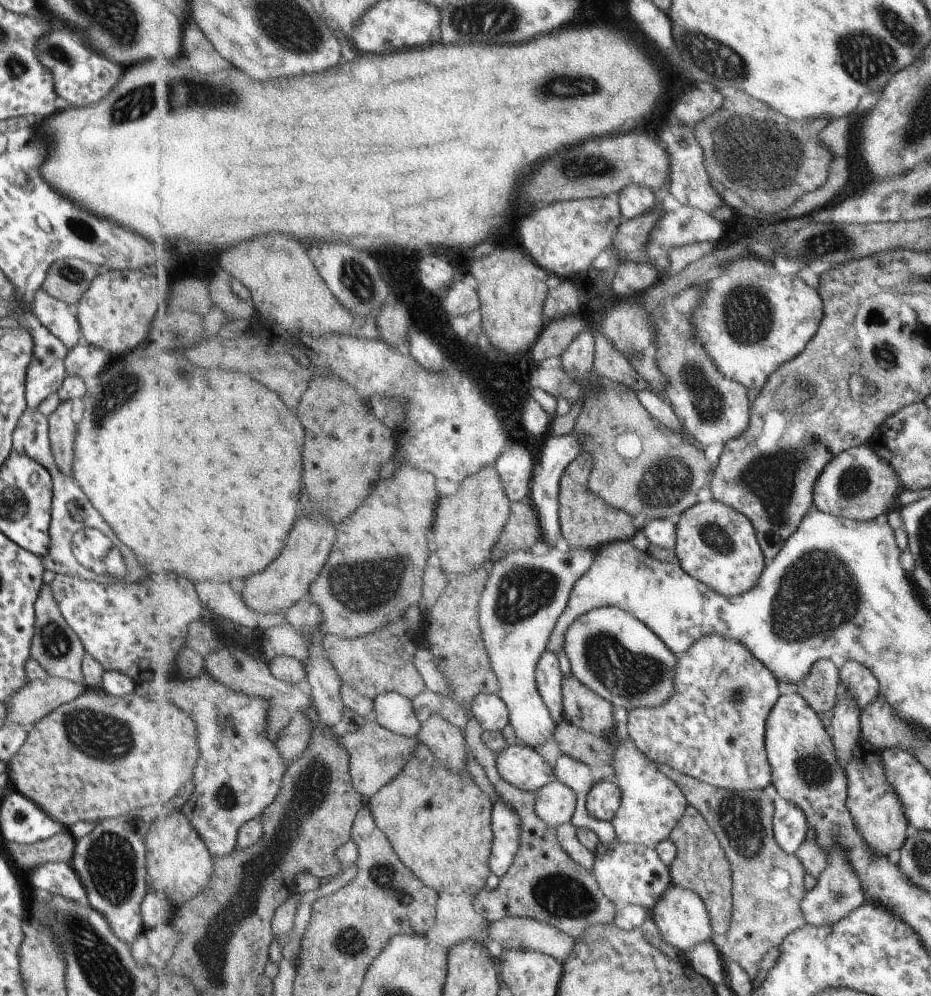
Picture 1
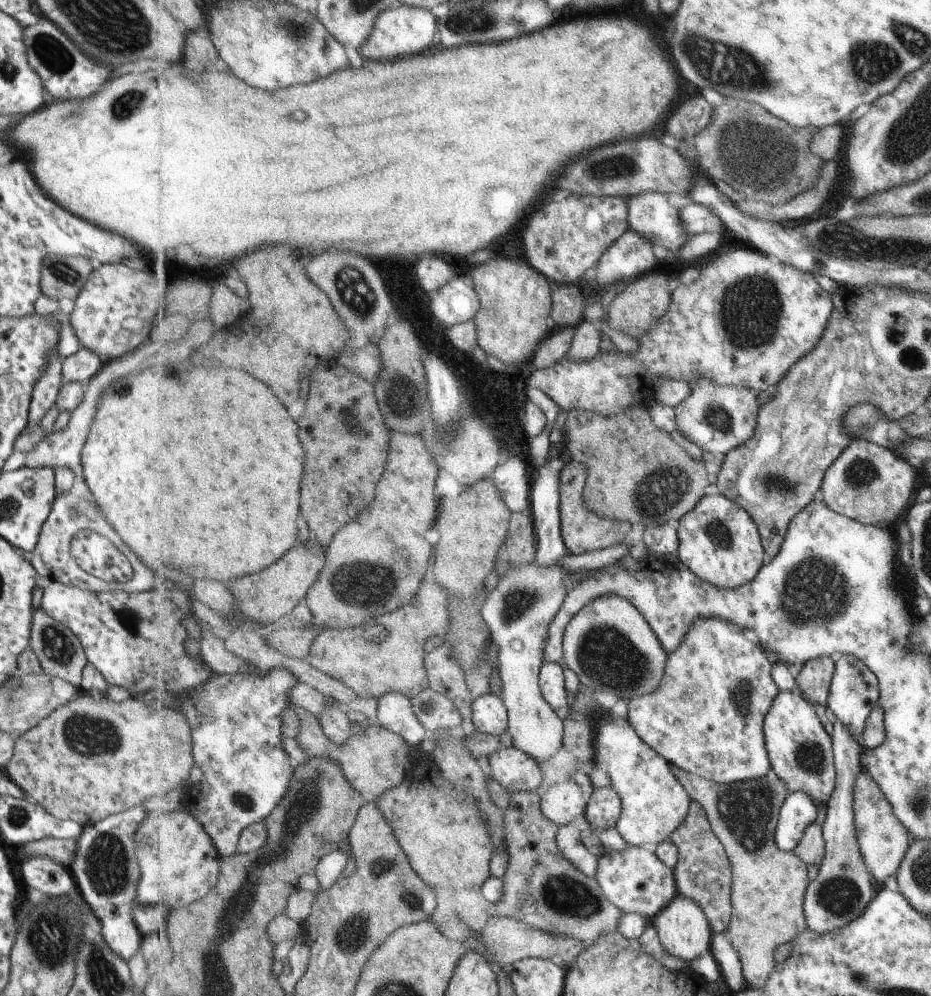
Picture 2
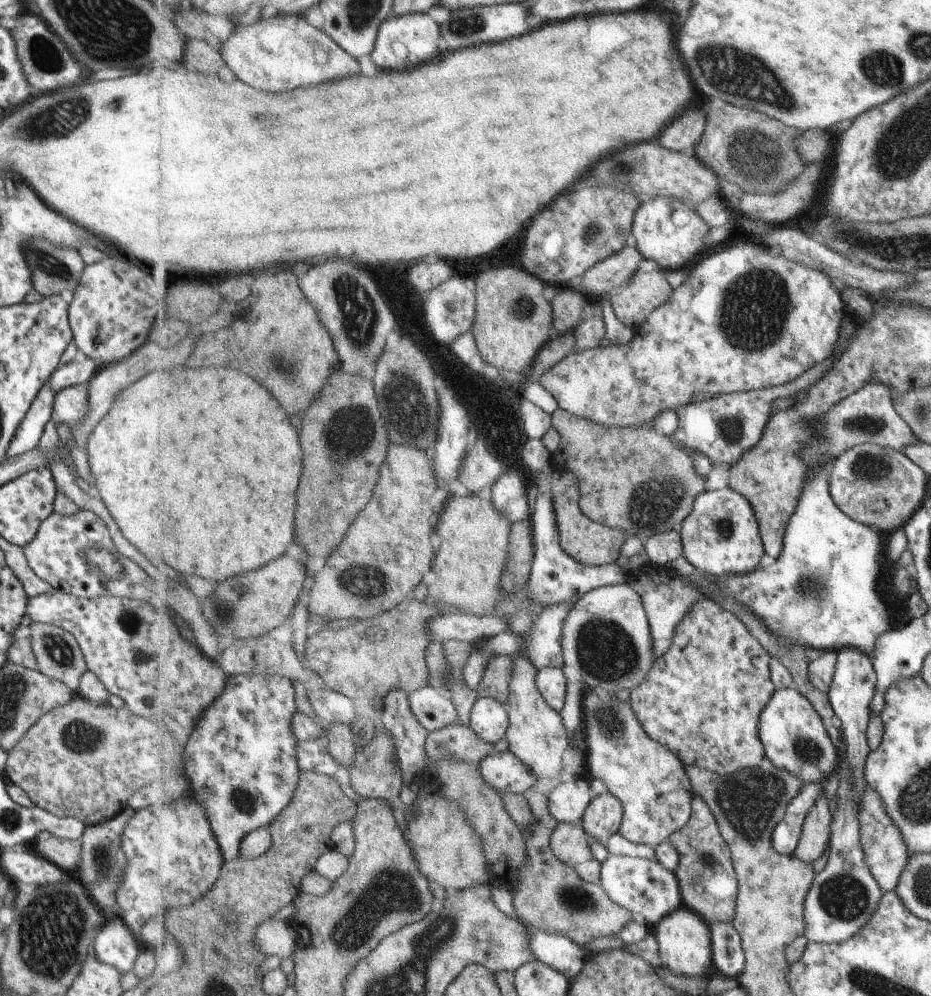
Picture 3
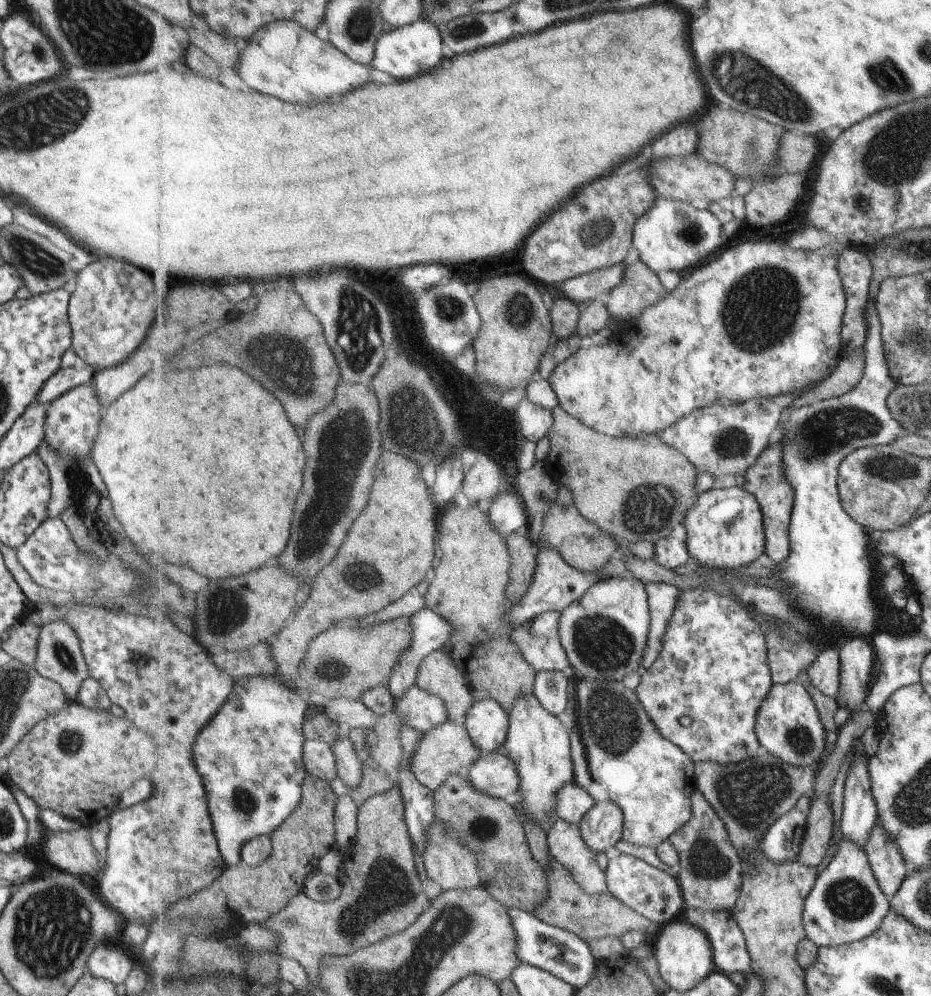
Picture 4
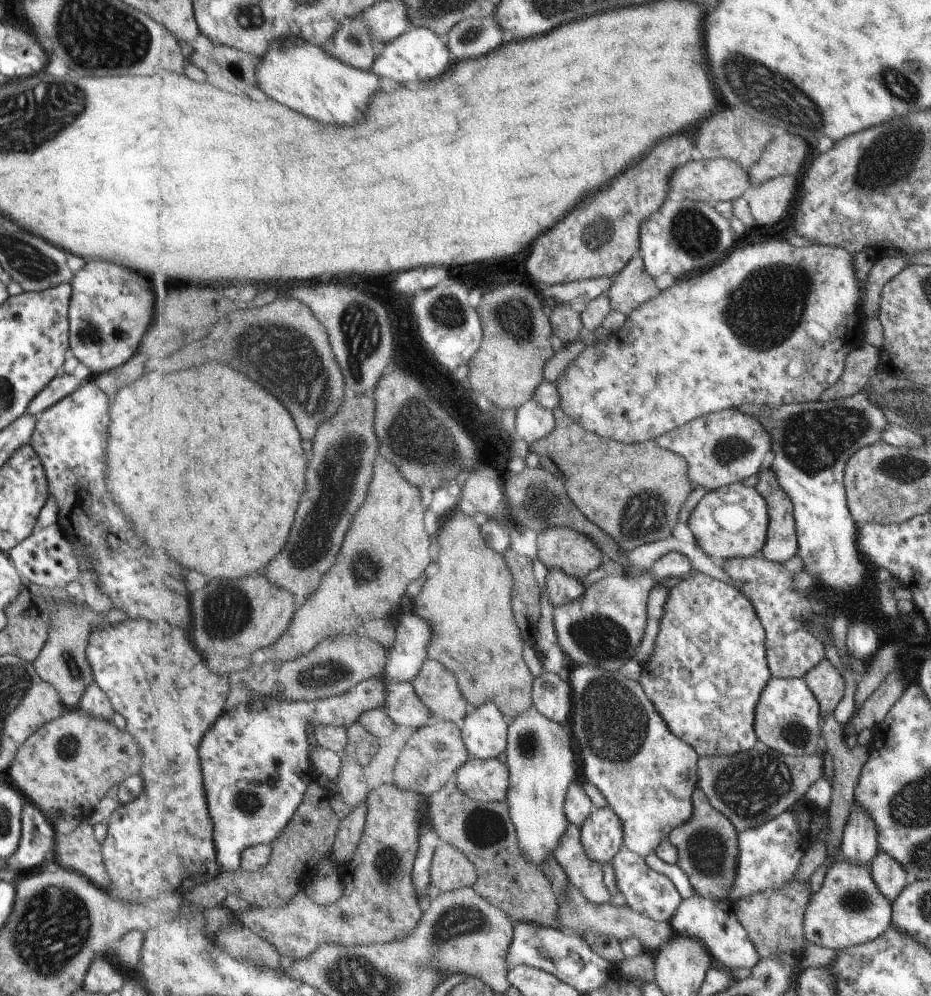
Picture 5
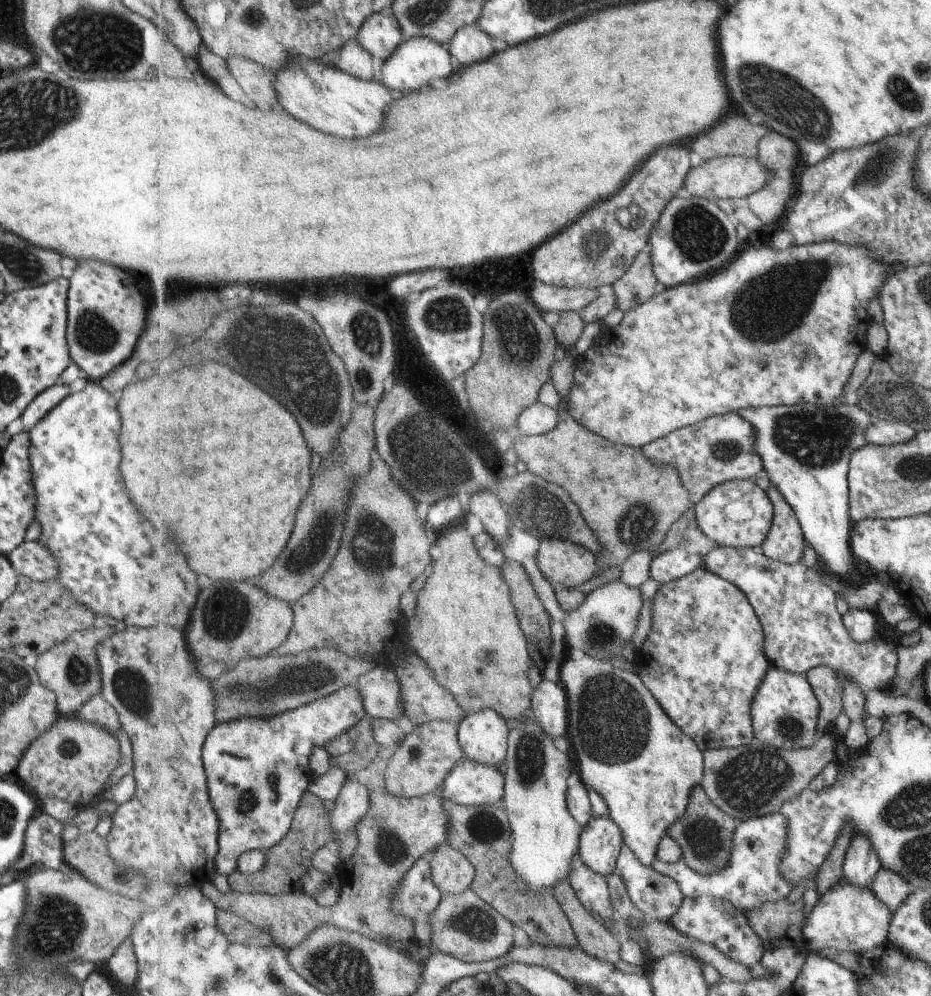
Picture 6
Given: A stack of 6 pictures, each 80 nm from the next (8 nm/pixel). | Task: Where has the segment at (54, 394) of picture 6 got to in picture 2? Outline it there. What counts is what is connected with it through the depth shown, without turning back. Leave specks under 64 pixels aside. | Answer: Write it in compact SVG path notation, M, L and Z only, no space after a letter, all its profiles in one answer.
M79 346L69 356L61 358L61 384L78 382L86 385L101 368L103 362L89 350Z

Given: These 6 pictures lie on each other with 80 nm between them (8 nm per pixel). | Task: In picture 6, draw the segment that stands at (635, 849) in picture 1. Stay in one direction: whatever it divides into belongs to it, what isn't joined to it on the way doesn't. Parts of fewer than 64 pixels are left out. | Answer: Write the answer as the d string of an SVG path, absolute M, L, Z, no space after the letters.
M623 845L622 853L618 858L617 872L621 874L631 900L642 910L647 918L660 921L670 921L682 908L685 895L682 893L678 882L670 876L663 875L651 866L643 864L630 846Z

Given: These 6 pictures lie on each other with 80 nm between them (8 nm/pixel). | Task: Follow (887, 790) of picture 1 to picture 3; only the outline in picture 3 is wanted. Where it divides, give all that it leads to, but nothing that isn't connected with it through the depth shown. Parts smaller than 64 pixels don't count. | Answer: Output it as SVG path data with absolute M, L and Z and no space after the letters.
M868 785L865 786L865 792L861 796L861 804L859 804L859 812L857 812L856 816L858 817L858 834L861 849L871 877L875 880L882 893L891 892L891 890L895 891L901 870L907 864L909 852L905 848L899 832L897 832L898 829L893 826L893 822L885 814L879 796Z

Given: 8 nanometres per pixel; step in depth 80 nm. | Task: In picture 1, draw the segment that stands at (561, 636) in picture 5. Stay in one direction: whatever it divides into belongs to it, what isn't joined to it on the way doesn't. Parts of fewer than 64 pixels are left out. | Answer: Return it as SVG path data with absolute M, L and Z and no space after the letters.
M618 607L593 609L579 617L566 632L563 650L570 662L571 674L611 701L615 708L658 709L675 692L679 656L650 626Z

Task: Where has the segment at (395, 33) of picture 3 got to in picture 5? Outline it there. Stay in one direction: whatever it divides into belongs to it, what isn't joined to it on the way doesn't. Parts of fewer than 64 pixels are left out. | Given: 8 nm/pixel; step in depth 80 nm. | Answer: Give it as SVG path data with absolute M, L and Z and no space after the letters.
M413 26L405 34L384 44L372 70L379 77L386 76L403 87L411 87L417 82L431 81L431 78L437 78L439 74L443 74L449 68L451 57L453 55L445 36L427 27Z

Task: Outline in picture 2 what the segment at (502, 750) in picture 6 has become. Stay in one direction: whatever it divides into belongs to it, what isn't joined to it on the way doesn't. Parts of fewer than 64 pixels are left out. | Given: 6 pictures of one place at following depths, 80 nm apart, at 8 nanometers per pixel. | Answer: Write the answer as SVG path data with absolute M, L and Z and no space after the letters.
M491 693L482 695L475 700L472 710L477 731L497 737L508 732L508 709L499 695Z

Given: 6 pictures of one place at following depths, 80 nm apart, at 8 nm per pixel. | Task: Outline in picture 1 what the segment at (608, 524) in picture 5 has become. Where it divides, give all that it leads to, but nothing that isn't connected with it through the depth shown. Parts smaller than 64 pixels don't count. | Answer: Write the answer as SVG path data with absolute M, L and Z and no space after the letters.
M600 376L598 391L589 392L574 428L584 438L583 451L589 451L594 456L594 469L588 487L616 509L621 506L629 510L631 515L635 514L635 518L639 518L639 526L646 527L648 522L655 519L691 510L692 506L699 503L699 490L711 482L714 469L707 460L707 446L701 445L684 430L685 437L672 432L641 404L638 393L611 378Z

